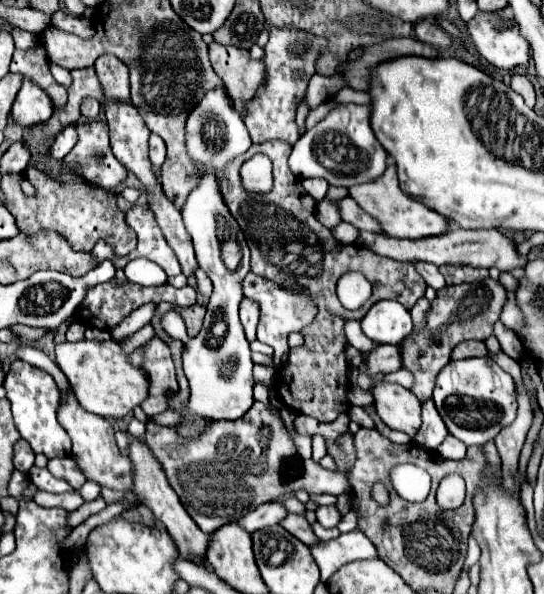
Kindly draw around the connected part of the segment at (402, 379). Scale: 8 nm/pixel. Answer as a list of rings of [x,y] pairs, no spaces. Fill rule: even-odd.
[[[399,369],[399,371],[395,371],[395,373],[387,373],[385,377],[383,377],[383,381],[387,381],[387,383],[397,383],[397,385],[403,385],[403,387],[413,387],[413,375],[409,375],[407,373],[407,369]]]

